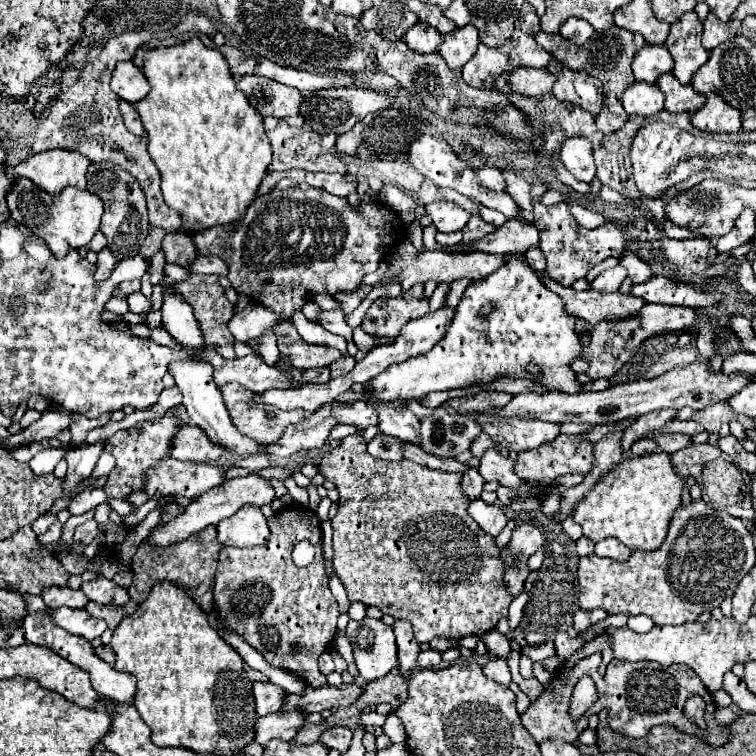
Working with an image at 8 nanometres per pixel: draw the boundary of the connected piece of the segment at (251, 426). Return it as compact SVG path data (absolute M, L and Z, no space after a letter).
M223 384L221 386L221 392L223 392L225 406L229 410L231 422L237 426L237 430L243 436L249 436L257 444L275 444L275 440L279 440L281 432L285 432L285 428L289 424L297 424L297 420L303 420L305 418L305 412L299 410L299 408L285 412L285 410L273 408L269 404L263 404L263 400L259 400L259 394L253 394L249 390L241 388L241 384Z

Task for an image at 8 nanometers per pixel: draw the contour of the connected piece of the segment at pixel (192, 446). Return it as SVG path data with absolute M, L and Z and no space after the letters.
M185 424L179 428L173 438L171 456L177 460L193 460L193 462L211 462L219 460L225 454L225 448L217 448L217 444L209 444L209 438L201 428Z

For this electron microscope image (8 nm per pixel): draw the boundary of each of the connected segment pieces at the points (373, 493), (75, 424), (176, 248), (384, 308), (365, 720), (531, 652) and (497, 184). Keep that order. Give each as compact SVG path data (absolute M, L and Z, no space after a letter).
M351 434L347 438L343 438L341 444L321 462L319 472L327 480L331 480L339 490L339 510L337 510L335 518L331 520L331 524L333 524L333 548L335 548L333 566L335 566L335 572L341 578L343 586L347 588L347 596L351 602L363 602L367 606L377 606L383 614L389 614L397 620L409 622L413 626L417 642L431 642L433 638L459 640L459 638L469 636L469 634L481 636L481 634L493 630L501 618L507 618L507 608L509 608L513 596L507 592L507 584L505 584L505 564L501 558L503 548L499 548L493 542L493 536L489 536L487 532L481 532L481 528L477 528L477 522L467 514L469 498L459 488L461 474L431 470L431 468L419 466L419 464L409 462L409 460L401 460L401 462L377 460L377 458L369 456L367 442L361 434Z
M72 414L72 425L70 427L72 441L65 448L65 451L74 448L76 444L82 442L90 430L103 427L103 424L107 424L107 422L109 422L109 414L97 419L89 419L83 415Z
M167 234L163 238L163 252L169 264L179 264L179 266L189 266L189 262L197 256L197 250L193 246L193 240L189 234Z
M417 284L397 298L377 298L367 310L361 328L371 336L389 336L389 330L401 330L403 324L427 312L429 302L423 298L423 286Z
M376 711L370 712L370 713L361 713L360 716L360 725L372 725L372 726L383 726L387 716L383 716L381 714L378 714Z
M543 642L543 644L537 644L537 646L529 646L527 644L527 646L521 648L521 654L529 656L531 660L543 662L543 660L555 656L555 646L553 646L553 642Z
M479 168L479 170L475 170L475 174L481 180L481 184L485 184L485 188L505 190L505 180L497 168Z

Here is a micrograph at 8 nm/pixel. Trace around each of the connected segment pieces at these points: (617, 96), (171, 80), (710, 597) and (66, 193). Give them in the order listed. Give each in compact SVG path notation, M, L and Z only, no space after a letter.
M613 26L613 28L605 30L605 32L595 32L587 40L585 46L575 46L573 42L569 42L569 40L563 38L563 36L559 36L559 34L549 36L545 32L537 32L535 40L537 40L537 44L541 48L545 48L549 54L553 54L563 66L567 66L571 70L583 68L585 72L589 72L589 76L595 76L595 78L601 80L601 84L603 84L603 108L601 108L599 116L595 118L597 120L597 128L601 132L605 132L605 134L615 132L615 130L619 130L627 122L629 116L627 116L627 112L621 106L621 94L625 92L625 88L629 84L635 82L633 72L631 72L631 60L637 54L637 50L645 44L643 36Z
M193 38L185 44L177 44L177 46L169 46L169 48L155 48L151 52L147 52L145 56L145 66L143 66L143 72L151 84L151 92L147 98L143 98L141 102L135 104L139 116L141 116L141 122L147 130L147 138L149 138L149 154L155 162L155 166L159 168L161 172L161 192L163 192L163 198L165 198L165 204L173 210L177 210L183 218L183 228L189 232L189 234L195 234L199 230L205 230L209 226L227 226L227 224L235 224L239 222L251 200L255 200L257 196L257 190L259 190L259 184L269 168L269 162L271 162L271 144L269 144L269 138L265 134L265 128L263 128L263 116L253 110L253 106L249 104L249 100L245 100L245 94L237 90L235 82L233 82L233 76L229 72L229 66L227 66L227 60L213 48L207 48L199 38Z
M693 502L691 506L679 506L671 518L669 534L665 542L653 552L633 550L629 560L609 560L595 554L579 560L579 606L583 610L603 608L607 614L647 614L655 624L685 624L695 622L703 612L717 608L727 596L735 594L739 580L755 566L755 544L751 532L741 518L727 512L713 510L705 502Z
M25 176L15 178L13 188L7 194L7 206L11 210L11 218L21 226L27 226L35 236L43 238L55 258L63 258L73 248L87 246L93 234L99 230L99 222L103 216L101 198L93 196L89 190L79 190L69 186L59 194L49 194L37 188Z

